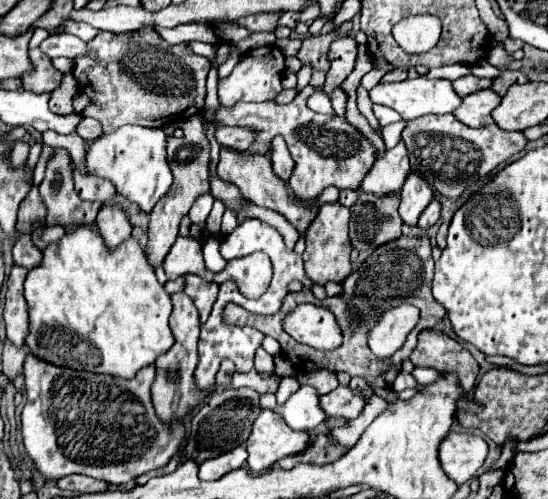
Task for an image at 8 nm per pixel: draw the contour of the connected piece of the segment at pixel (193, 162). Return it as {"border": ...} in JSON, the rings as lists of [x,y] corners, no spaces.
{"border":[[[193,115],[193,119],[187,119],[181,125],[181,129],[185,133],[181,139],[177,139],[177,137],[167,139],[167,155],[169,155],[169,163],[171,163],[175,181],[173,181],[167,197],[163,197],[149,215],[149,243],[147,243],[145,255],[147,255],[147,261],[151,267],[163,265],[163,261],[169,253],[169,247],[179,237],[179,221],[183,215],[187,215],[193,201],[203,193],[211,193],[211,187],[209,187],[209,141],[205,137],[203,117]]]}

